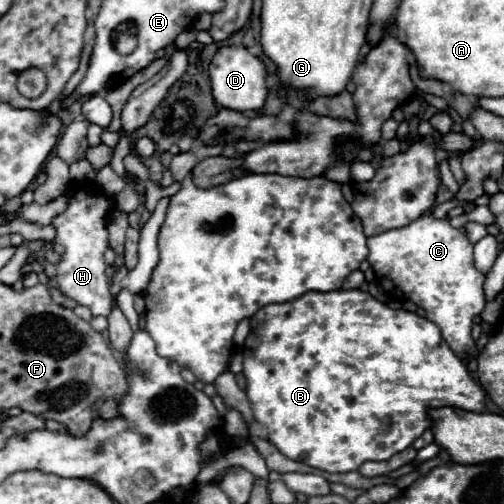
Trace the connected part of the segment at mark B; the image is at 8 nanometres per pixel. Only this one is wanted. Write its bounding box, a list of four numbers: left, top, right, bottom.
[243,289,487,473]

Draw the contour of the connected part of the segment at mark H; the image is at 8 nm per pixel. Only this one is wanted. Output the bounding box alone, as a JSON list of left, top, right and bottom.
[53,187,111,317]

